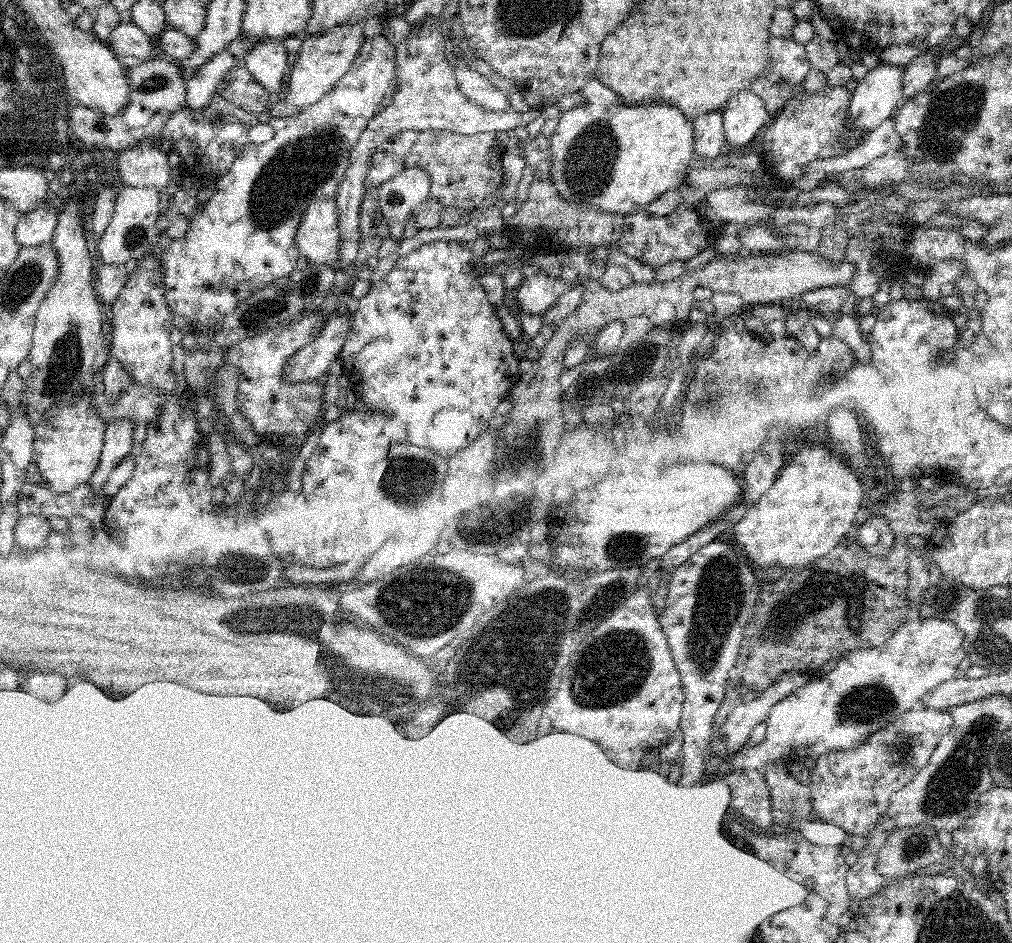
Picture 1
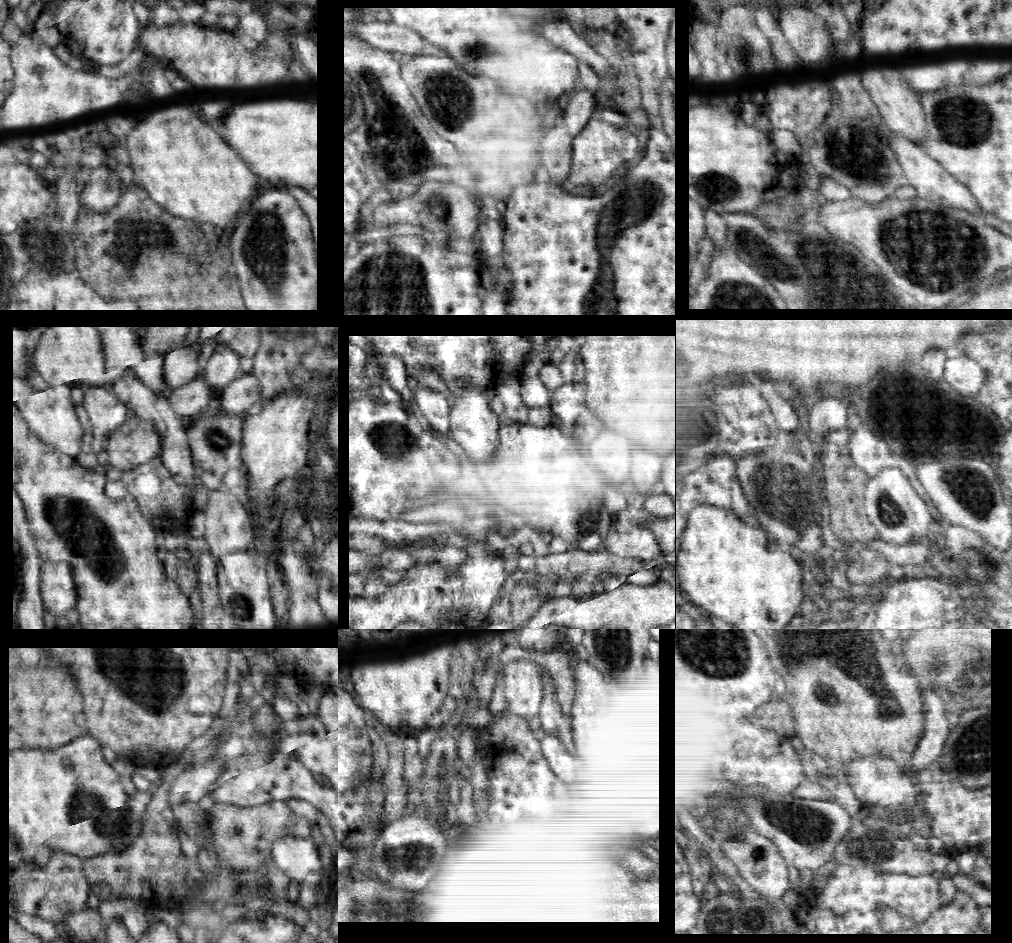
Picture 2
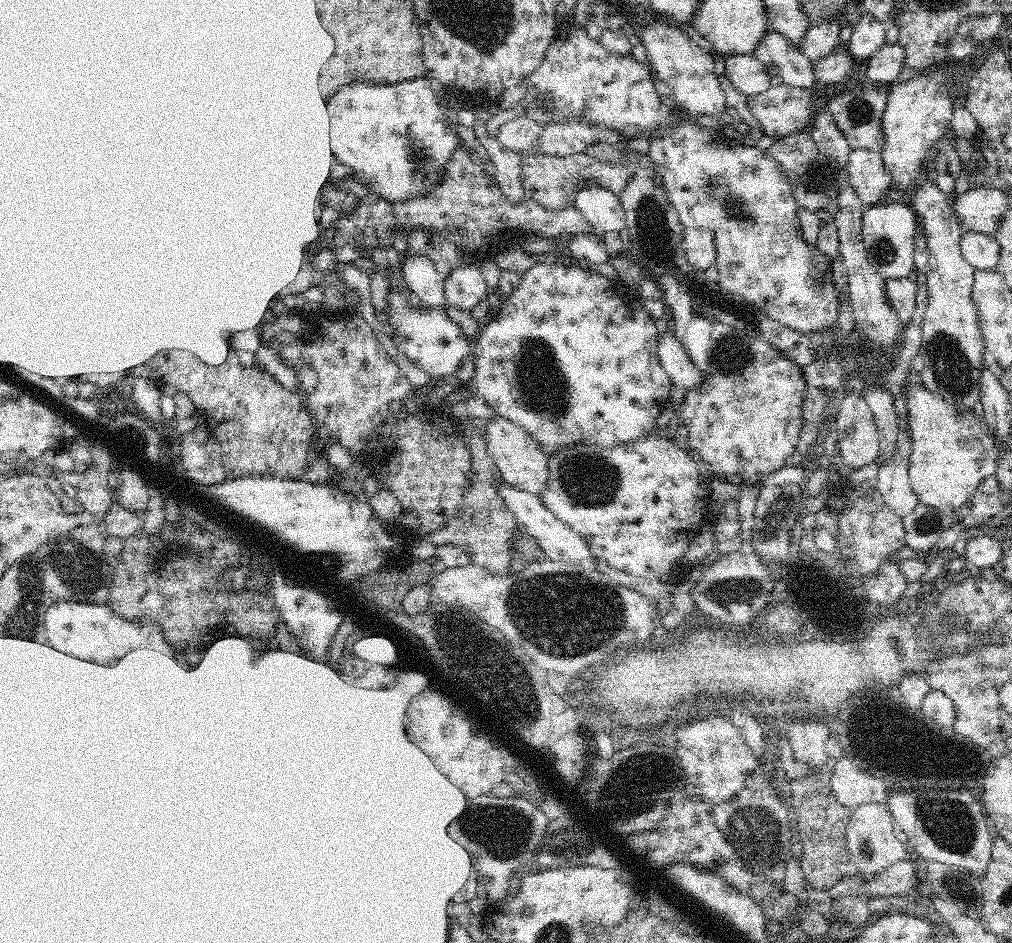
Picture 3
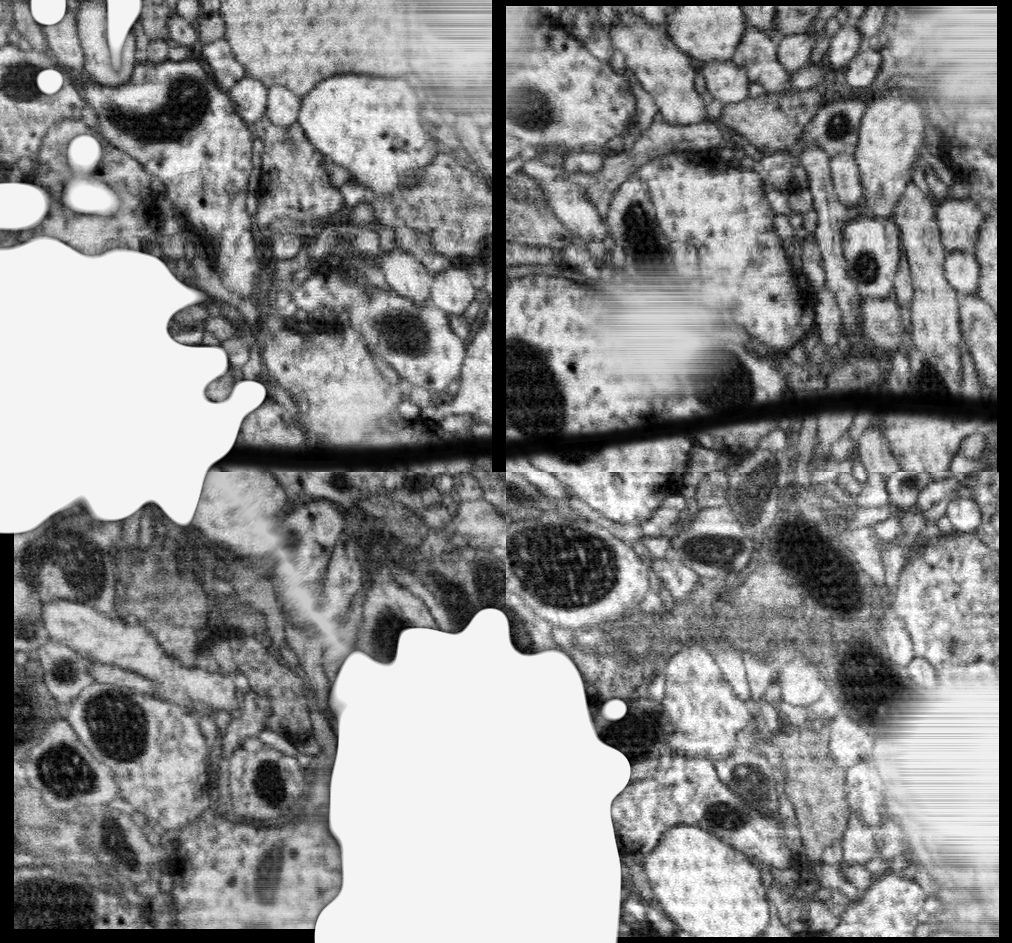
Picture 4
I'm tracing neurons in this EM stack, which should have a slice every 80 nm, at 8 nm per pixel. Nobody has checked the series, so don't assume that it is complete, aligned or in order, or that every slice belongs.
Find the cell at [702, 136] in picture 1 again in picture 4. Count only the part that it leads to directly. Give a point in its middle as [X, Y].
[283, 106]

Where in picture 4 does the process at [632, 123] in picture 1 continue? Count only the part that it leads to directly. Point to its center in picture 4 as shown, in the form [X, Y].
[373, 127]

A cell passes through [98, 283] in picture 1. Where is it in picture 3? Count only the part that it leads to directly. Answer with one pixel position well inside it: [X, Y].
[902, 294]

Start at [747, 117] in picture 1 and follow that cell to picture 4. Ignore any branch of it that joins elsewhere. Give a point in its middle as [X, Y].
[250, 97]

